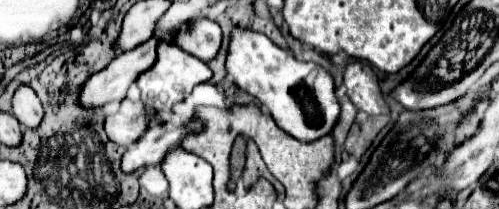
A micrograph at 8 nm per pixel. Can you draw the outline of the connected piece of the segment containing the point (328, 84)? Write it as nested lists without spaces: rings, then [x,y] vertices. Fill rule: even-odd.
[[[232,27],[230,45],[226,55],[226,71],[234,77],[234,83],[256,97],[268,113],[276,119],[276,123],[288,131],[292,137],[308,143],[312,139],[320,139],[328,135],[338,119],[338,99],[334,95],[334,81],[326,69],[316,63],[306,63],[294,59],[288,51],[280,49],[272,43],[264,33],[258,33],[250,27]],[[306,93],[312,93],[316,107],[320,111],[320,119],[308,119],[302,109],[302,99]]]

